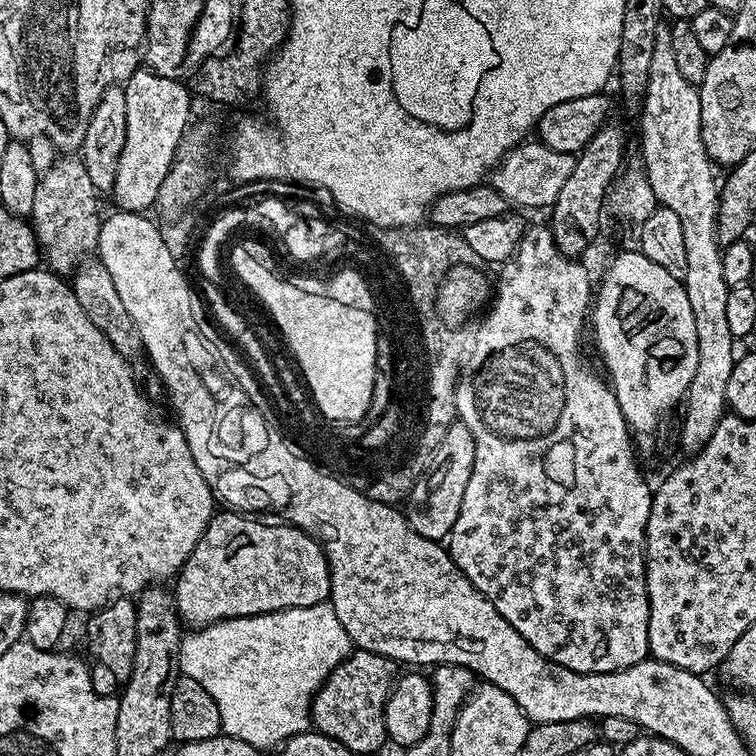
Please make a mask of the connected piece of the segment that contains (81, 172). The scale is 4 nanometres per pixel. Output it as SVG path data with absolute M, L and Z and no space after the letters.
M64 154L44 174L41 175L36 185L34 198L30 202L32 216L30 223L36 240L41 246L41 253L47 267L56 275L68 276L75 273L85 260L89 259L95 252L98 244L98 234L101 232L102 211L98 199L99 192L86 171L86 166L81 157L74 154Z

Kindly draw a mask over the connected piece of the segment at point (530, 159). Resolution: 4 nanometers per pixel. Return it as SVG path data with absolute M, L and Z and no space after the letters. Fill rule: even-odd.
M521 142L507 152L503 160L492 169L490 183L498 194L507 198L509 205L547 209L561 193L566 178L573 173L576 156L571 152L550 150L550 146L539 142L528 143Z

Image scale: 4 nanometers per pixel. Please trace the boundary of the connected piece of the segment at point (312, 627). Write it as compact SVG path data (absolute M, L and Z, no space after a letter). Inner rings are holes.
M331 602L220 620L189 633L180 641L179 671L194 678L194 682L199 682L210 693L210 698L214 698L218 714L222 714L223 735L233 736L261 750L275 749L290 737L309 731L312 699L327 682L328 675L354 650Z

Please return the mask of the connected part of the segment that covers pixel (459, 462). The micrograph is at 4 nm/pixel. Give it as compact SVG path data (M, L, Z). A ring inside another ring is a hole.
M455 422L446 431L442 446L432 456L426 475L421 483L414 486L406 501L408 524L422 538L443 541L452 532L454 522L458 522L458 510L462 510L462 494L466 494L466 482L474 466L474 438L465 424Z

